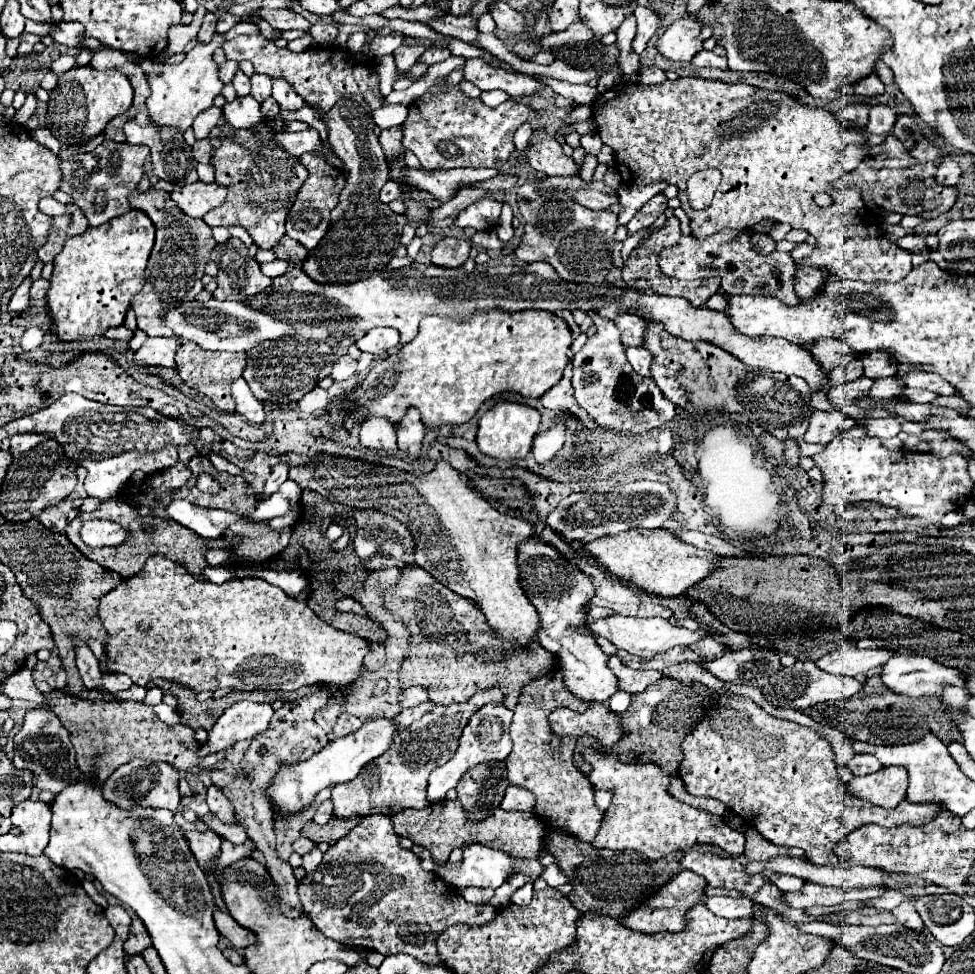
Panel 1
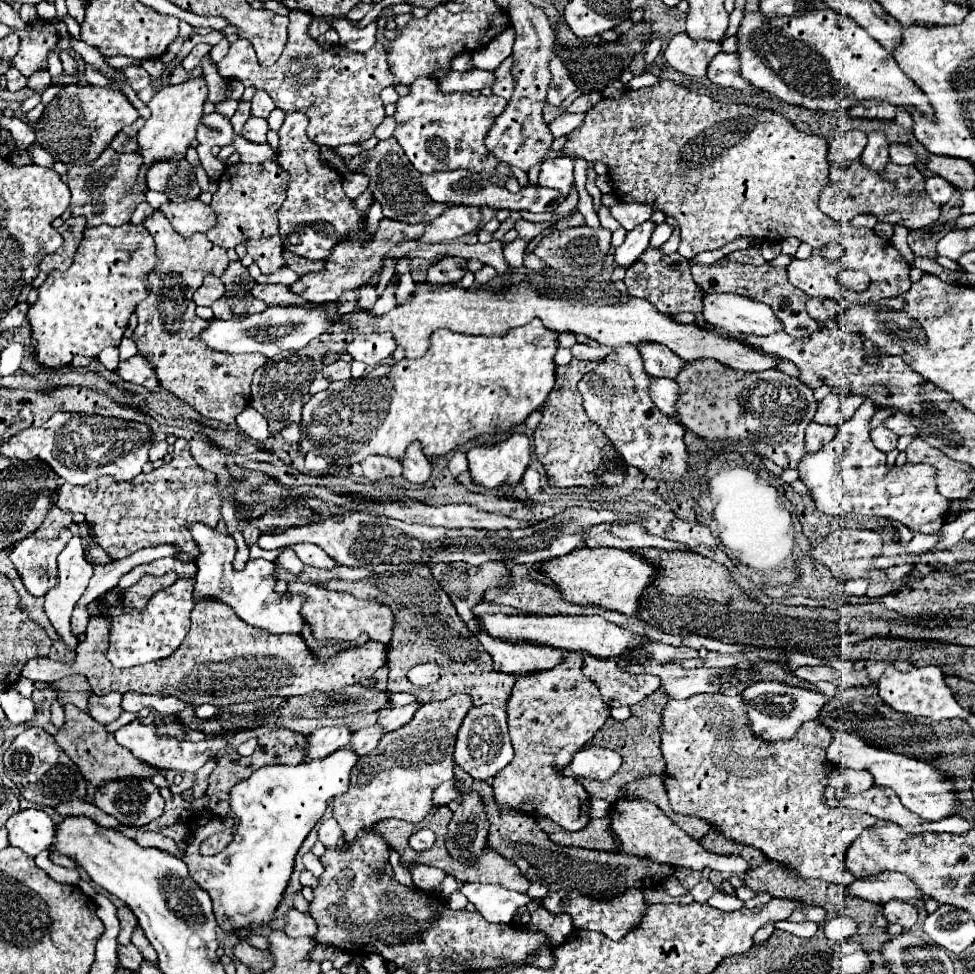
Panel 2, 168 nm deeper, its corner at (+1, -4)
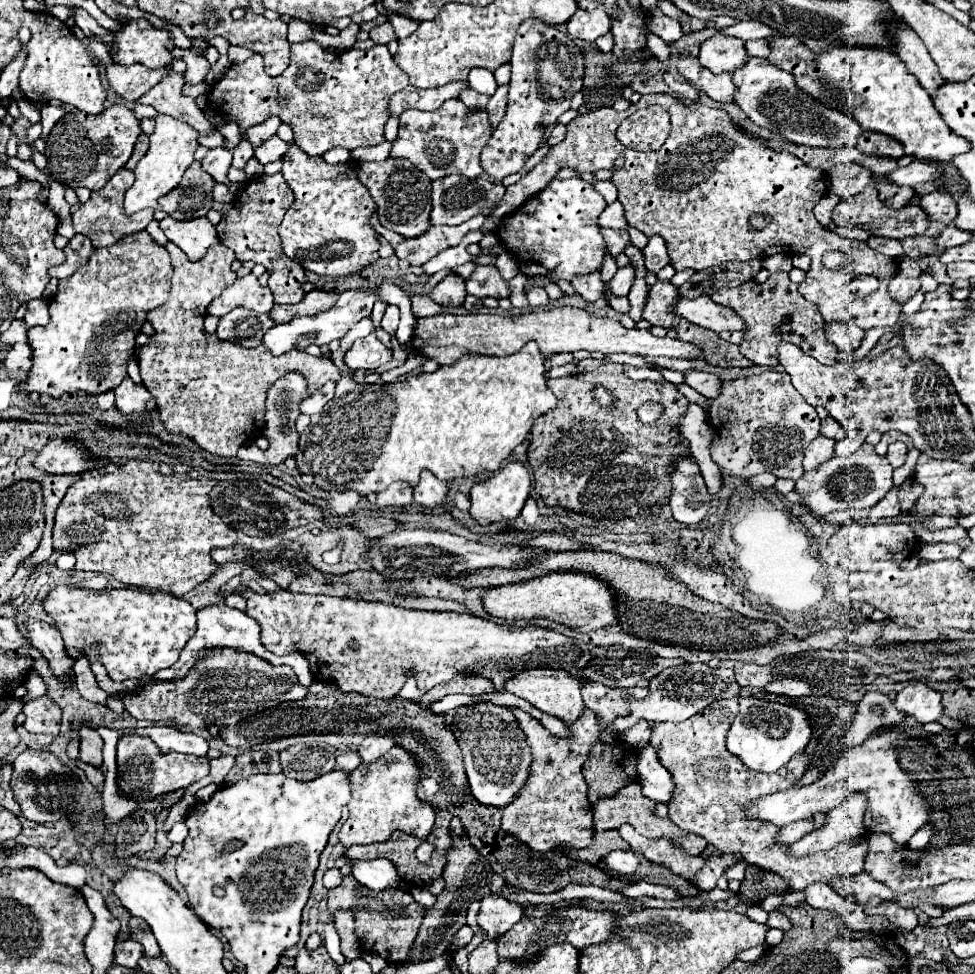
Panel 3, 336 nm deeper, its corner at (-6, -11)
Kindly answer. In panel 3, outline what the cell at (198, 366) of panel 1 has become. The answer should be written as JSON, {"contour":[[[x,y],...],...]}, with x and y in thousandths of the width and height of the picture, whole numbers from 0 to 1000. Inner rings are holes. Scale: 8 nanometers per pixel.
{"contour":[[[176,247],[170,249],[170,256],[176,264],[176,295],[170,311],[156,317],[152,321],[152,330],[158,336],[158,344],[154,344],[154,352],[146,354],[142,358],[142,373],[144,373],[144,385],[146,393],[152,397],[152,401],[160,408],[160,416],[164,420],[166,432],[172,443],[189,447],[193,451],[199,451],[207,461],[228,467],[228,469],[240,469],[246,457],[263,451],[269,447],[271,438],[271,410],[275,397],[289,385],[297,381],[306,381],[314,385],[316,389],[316,406],[320,406],[324,399],[328,399],[334,391],[347,391],[349,381],[347,377],[334,369],[334,367],[320,367],[314,360],[295,360],[293,364],[281,367],[271,356],[252,358],[246,352],[240,350],[226,350],[222,342],[213,344],[209,340],[209,325],[213,311],[224,305],[232,295],[236,295],[244,284],[238,276],[240,260],[232,256],[228,249],[217,252],[211,262],[203,268],[195,268],[187,256],[183,256]]]}

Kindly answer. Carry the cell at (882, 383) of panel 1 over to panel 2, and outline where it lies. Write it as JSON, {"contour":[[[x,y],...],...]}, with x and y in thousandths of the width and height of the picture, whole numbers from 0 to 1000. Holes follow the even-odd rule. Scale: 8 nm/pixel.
{"contour":[[[887,413],[873,431],[858,439],[856,450],[836,466],[826,466],[817,476],[819,493],[830,501],[836,520],[844,528],[865,530],[871,526],[904,530],[926,536],[934,546],[957,548],[967,540],[967,530],[975,515],[959,499],[959,480],[953,476],[928,476],[913,480],[909,466],[893,454],[891,431],[897,425],[893,413]]]}

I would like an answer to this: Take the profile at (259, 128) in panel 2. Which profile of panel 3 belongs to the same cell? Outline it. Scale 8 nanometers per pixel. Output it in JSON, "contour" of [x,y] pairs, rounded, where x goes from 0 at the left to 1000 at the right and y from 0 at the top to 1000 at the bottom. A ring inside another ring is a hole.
{"contour":[[[279,139],[279,141],[273,143],[267,151],[261,153],[261,161],[263,161],[267,167],[273,169],[273,167],[279,167],[279,165],[291,161],[293,151],[295,151],[295,149],[293,149],[285,139]]]}

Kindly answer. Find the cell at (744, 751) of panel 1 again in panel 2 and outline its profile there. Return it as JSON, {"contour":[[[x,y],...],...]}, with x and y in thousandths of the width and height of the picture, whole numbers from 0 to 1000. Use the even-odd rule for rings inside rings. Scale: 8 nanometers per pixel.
{"contour":[[[680,727],[678,735],[678,772],[684,784],[680,803],[690,834],[725,842],[739,852],[744,860],[781,873],[789,883],[815,891],[824,901],[840,901],[865,910],[877,906],[877,899],[867,885],[869,869],[885,854],[885,850],[893,850],[899,840],[881,832],[856,832],[846,828],[844,811],[850,799],[846,772],[852,764],[852,752],[842,741],[826,741],[813,760],[785,764],[776,756],[770,756],[768,747],[766,760],[750,760],[750,752],[742,747],[742,731],[737,731],[737,735],[729,735],[729,731],[701,731],[696,739],[684,739],[684,727]]]}

